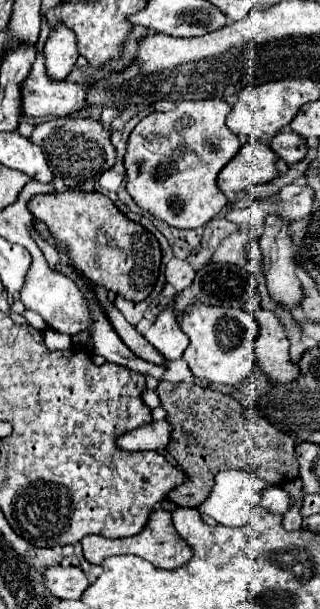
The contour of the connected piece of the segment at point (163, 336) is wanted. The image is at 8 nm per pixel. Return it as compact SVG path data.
M164 310L158 314L156 322L148 332L144 332L144 338L168 360L180 360L186 346L188 338L184 332L180 332L180 326L172 314L172 310Z

